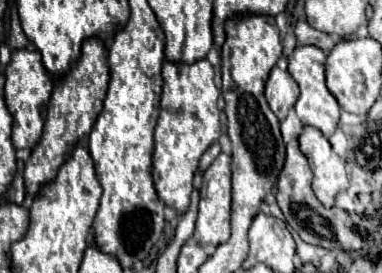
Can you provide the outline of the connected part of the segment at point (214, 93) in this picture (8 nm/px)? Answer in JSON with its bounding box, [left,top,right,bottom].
[152,59,220,215]

